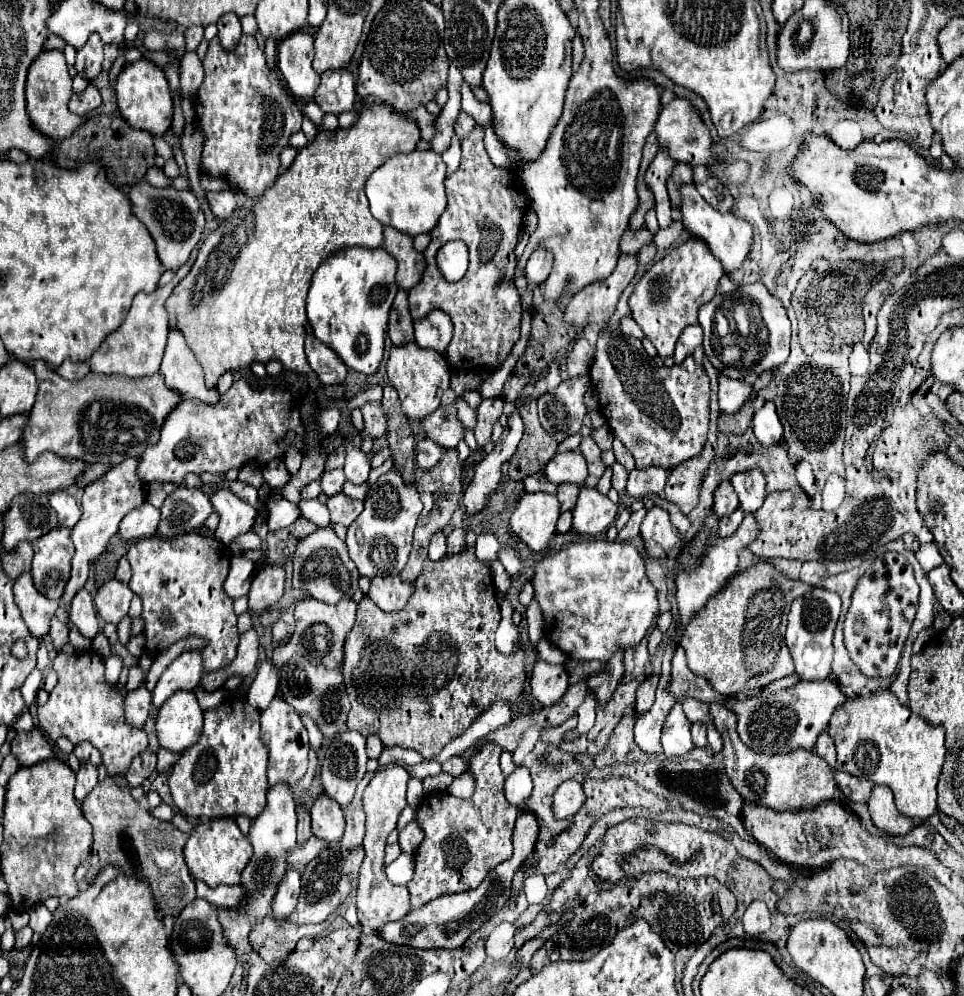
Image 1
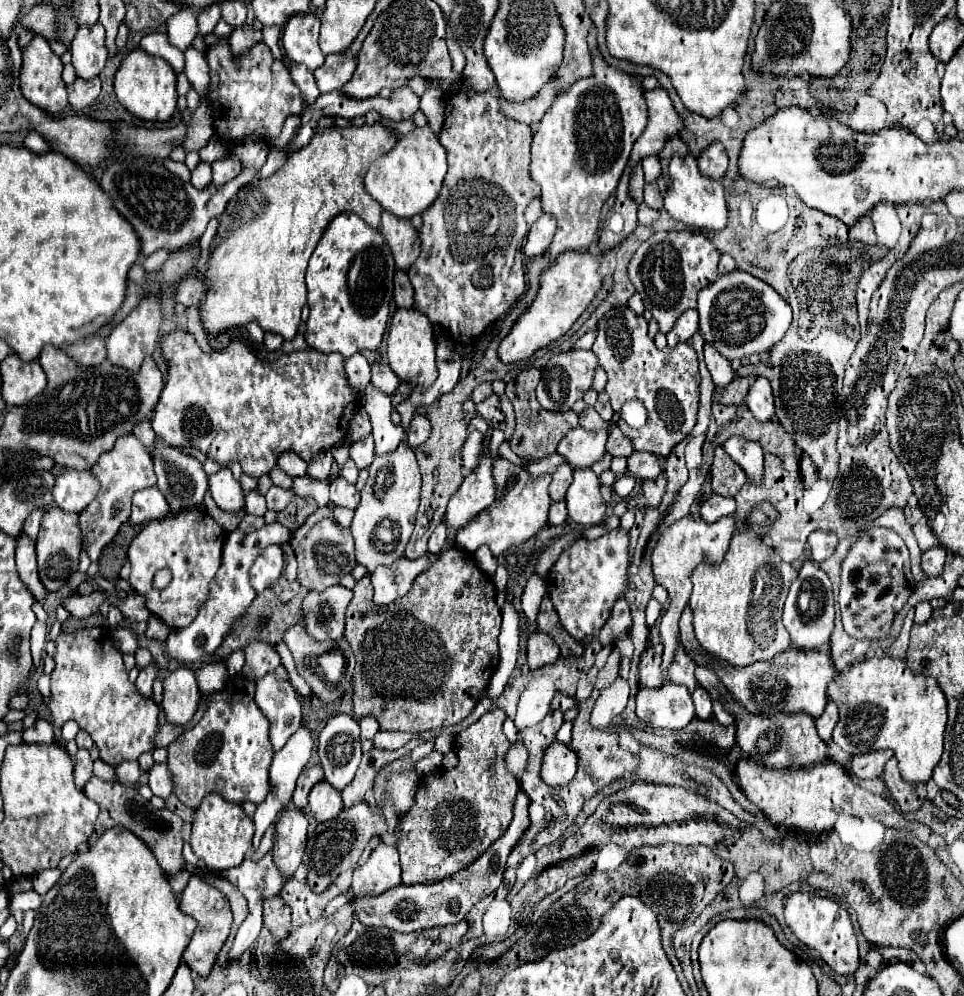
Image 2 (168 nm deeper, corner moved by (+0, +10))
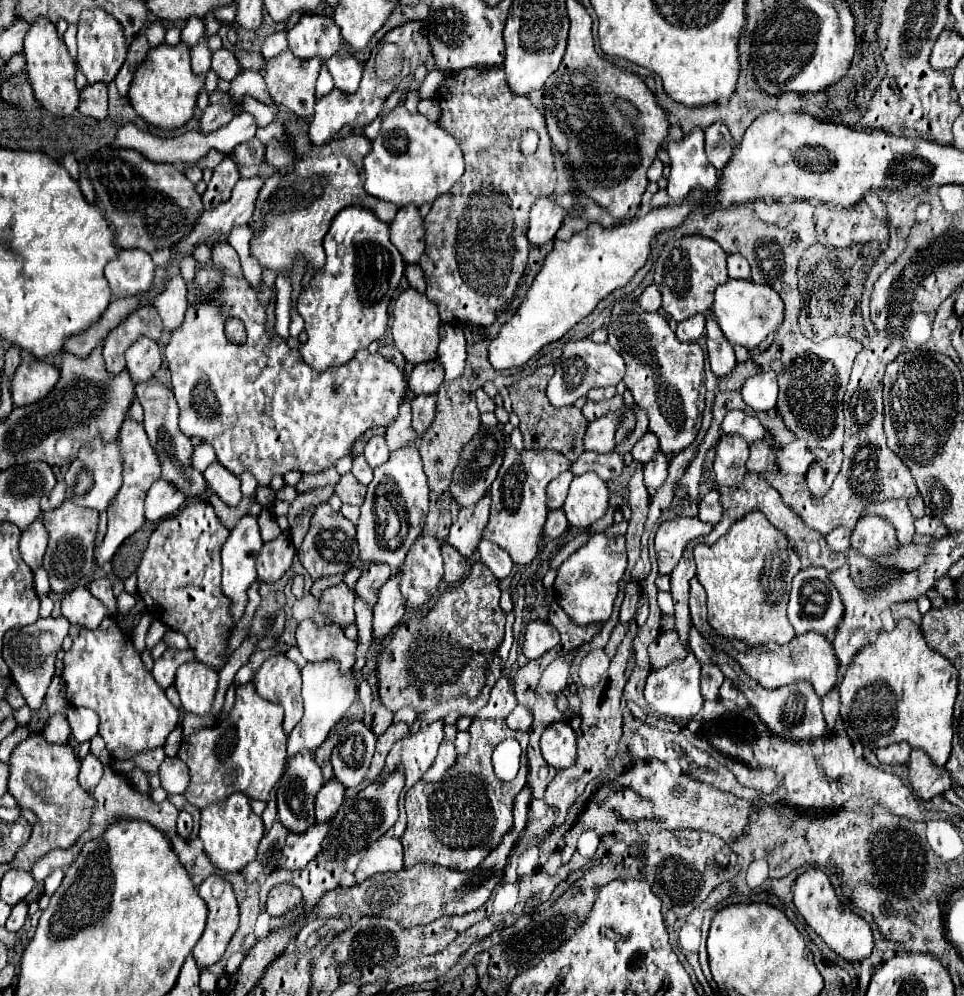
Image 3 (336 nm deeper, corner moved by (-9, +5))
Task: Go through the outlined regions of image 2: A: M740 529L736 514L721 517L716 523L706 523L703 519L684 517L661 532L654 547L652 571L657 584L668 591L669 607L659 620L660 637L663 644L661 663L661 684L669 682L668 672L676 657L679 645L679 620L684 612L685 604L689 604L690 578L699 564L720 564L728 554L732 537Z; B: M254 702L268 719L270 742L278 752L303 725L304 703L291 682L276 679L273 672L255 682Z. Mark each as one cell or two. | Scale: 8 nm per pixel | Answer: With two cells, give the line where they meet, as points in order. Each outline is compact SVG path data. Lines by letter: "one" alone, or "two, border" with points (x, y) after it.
A: one
B: one

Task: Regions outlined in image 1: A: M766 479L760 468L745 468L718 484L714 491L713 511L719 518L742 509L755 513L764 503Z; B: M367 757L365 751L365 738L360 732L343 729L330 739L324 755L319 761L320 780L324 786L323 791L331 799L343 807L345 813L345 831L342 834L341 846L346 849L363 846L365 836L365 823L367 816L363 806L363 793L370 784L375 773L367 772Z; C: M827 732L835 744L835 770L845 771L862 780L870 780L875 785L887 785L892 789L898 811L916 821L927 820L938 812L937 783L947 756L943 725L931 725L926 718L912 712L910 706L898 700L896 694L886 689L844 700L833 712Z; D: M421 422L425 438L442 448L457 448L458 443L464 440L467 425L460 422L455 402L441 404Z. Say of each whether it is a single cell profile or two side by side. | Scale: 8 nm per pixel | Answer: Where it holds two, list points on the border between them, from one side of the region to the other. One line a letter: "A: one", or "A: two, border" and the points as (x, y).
A: two, border (729, 480), (738, 497), (739, 507)
B: two, border (367, 772), (357, 783), (354, 794), (345, 808)
C: one
D: one

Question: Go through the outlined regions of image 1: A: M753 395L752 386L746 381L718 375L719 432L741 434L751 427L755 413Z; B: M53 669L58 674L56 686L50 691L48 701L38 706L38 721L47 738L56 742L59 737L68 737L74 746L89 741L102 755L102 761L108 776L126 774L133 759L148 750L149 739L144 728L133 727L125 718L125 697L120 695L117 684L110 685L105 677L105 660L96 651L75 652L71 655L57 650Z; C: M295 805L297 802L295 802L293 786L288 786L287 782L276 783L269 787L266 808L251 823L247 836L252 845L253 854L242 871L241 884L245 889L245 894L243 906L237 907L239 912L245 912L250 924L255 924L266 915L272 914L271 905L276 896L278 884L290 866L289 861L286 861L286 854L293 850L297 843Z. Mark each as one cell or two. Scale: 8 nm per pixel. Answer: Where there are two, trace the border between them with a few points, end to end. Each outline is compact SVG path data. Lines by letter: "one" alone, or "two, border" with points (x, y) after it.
A: two, border (751, 397), (738, 410), (730, 413), (726, 411), (721, 412)
B: one
C: one

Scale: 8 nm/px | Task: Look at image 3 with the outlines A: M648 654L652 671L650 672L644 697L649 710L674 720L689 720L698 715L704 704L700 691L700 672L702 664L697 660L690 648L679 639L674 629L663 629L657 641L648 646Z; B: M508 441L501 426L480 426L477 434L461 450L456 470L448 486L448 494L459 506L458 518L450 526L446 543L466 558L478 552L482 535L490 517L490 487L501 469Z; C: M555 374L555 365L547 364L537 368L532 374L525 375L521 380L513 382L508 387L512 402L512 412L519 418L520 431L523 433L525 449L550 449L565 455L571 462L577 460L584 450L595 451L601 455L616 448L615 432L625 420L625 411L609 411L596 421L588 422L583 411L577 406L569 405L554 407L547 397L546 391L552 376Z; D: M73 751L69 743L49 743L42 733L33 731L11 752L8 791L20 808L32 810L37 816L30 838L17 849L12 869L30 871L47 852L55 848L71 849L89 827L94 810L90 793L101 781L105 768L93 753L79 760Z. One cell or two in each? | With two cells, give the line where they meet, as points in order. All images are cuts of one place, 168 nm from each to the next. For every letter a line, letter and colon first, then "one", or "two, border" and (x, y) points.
A: two, border (689, 650), (683, 657), (672, 660), (667, 665), (652, 671)
B: two, border (488, 494), (472, 506), (460, 507)
C: two, border (590, 423), (585, 428), (582, 437), (584, 449)
D: two, border (80, 760), (77, 780), (90, 792)

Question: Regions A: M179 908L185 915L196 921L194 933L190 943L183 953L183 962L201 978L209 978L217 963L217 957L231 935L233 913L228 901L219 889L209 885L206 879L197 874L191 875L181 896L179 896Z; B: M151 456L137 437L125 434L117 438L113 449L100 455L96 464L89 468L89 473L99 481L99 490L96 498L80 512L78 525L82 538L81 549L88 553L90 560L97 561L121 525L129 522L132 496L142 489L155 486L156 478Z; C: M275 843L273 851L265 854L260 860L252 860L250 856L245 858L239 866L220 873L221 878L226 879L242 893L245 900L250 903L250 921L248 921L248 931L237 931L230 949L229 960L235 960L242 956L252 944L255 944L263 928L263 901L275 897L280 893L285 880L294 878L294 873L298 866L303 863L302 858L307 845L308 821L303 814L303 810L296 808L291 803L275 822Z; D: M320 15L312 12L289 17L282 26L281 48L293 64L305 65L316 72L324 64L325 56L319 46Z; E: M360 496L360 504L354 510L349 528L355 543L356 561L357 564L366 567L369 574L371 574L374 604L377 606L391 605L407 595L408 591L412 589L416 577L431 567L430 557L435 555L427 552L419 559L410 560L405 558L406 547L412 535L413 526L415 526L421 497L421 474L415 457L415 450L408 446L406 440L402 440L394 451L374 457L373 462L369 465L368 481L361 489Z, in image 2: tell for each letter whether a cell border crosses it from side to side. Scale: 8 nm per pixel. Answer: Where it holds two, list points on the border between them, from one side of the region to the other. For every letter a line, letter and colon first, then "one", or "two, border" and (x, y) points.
A: one
B: one
C: two, border (272, 852), (272, 861), (284, 880)
D: one
E: two, border (404, 557), (402, 556), (388, 565), (380, 564), (370, 573)

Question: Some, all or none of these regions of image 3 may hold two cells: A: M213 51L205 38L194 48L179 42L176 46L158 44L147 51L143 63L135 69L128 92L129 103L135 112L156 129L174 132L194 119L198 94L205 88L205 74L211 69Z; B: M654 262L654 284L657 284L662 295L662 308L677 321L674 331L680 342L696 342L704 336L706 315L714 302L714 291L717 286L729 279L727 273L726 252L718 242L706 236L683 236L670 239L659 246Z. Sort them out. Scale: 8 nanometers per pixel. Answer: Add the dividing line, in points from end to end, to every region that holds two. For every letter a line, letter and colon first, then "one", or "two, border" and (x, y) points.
A: two, border (192, 49), (191, 68), (196, 73), (204, 75)
B: two, border (706, 313), (695, 313), (678, 323)

